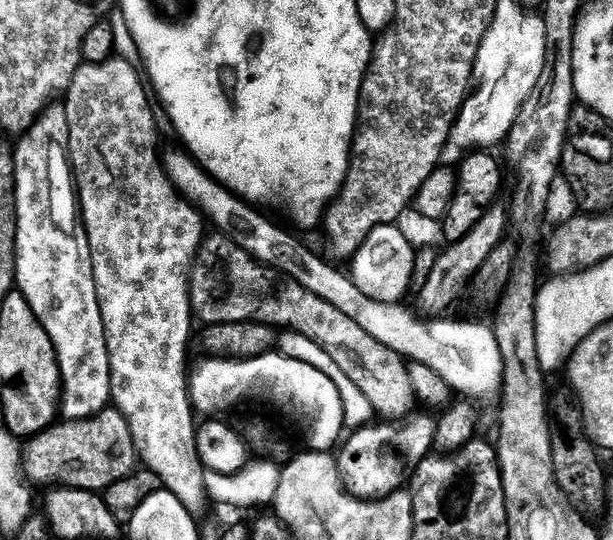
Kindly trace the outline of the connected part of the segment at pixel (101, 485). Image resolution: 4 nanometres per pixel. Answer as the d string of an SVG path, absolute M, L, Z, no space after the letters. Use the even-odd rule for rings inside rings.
M106 408L101 413L94 414L89 418L58 421L49 429L34 434L24 443L24 446L23 474L29 482L30 480L33 482L57 482L53 484L75 490L105 491L111 484L115 484L120 478L124 478L126 474L130 473L129 461L134 461L135 458L129 421L116 408Z

